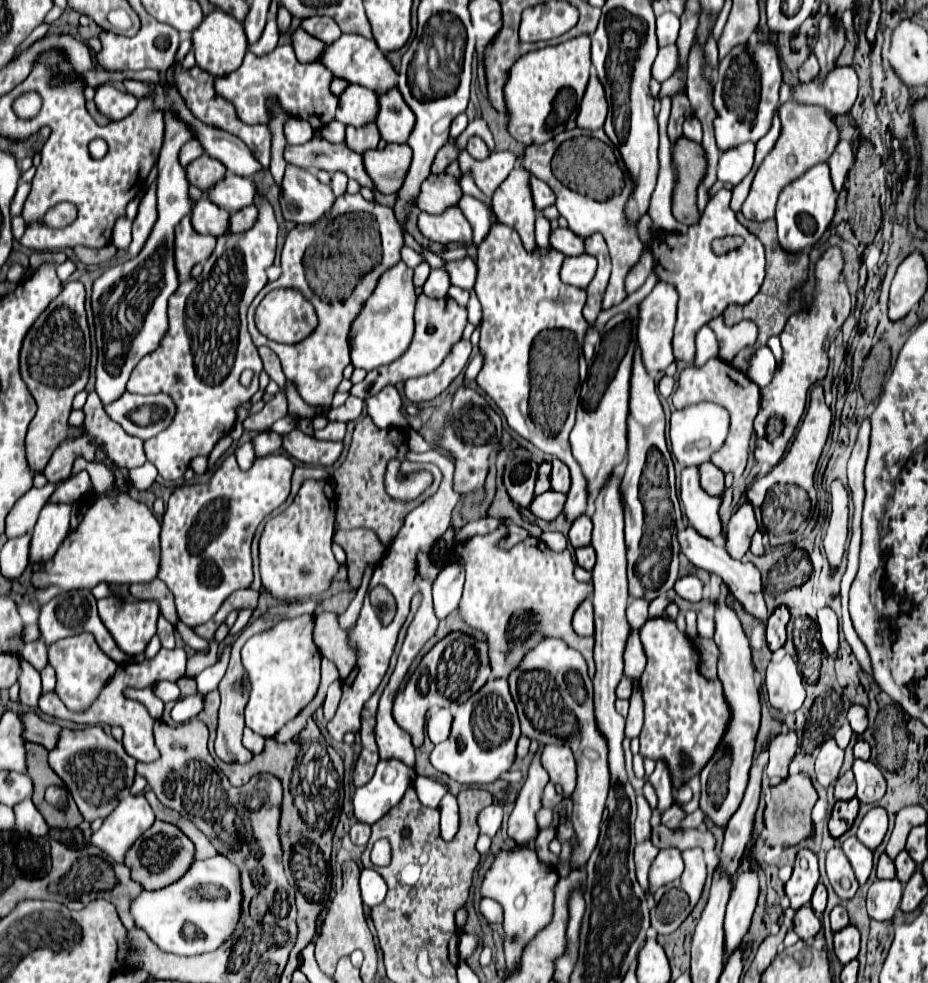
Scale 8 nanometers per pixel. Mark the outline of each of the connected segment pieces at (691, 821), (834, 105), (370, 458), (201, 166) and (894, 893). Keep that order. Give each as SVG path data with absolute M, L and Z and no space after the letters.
M695 810L693 814L687 814L683 820L681 820L681 824L679 824L679 830L689 830L689 828L699 828L701 824L703 824L703 820L705 820L705 816L703 816L703 812L701 810Z
M835 66L825 80L817 76L807 84L783 84L781 96L783 100L791 98L801 104L823 106L829 114L847 114L857 98L857 74L853 66Z
M365 416L365 418L363 418L363 420L361 420L361 422L357 422L357 426L355 426L355 432L353 432L353 442L351 442L351 448L349 448L349 452L347 452L347 458L345 458L345 462L343 462L343 464L341 464L341 466L339 466L339 468L337 468L337 470L335 470L335 474L333 474L333 478L335 478L335 482L337 482L337 488L335 488L335 490L337 490L337 510L335 510L335 512L337 512L337 528L339 528L339 530L353 530L353 528L369 528L369 530L373 530L373 532L375 532L375 534L377 534L377 536L379 536L379 540L381 540L381 542L383 542L383 546L389 546L389 544L391 544L391 542L393 542L393 538L395 538L395 536L397 536L397 532L399 532L399 528L401 528L401 522L403 522L403 516L405 516L405 514L407 514L407 512L409 512L409 510L413 510L413 508L415 508L415 507L416 507L416 506L417 506L417 505L418 505L418 503L419 503L419 501L418 501L418 499L421 499L421 498L429 498L429 496L432 496L432 495L433 495L433 494L435 494L435 492L437 492L437 490L438 490L438 488L439 488L439 485L440 485L440 483L441 483L441 472L439 472L439 469L438 469L438 468L437 468L437 466L435 466L435 465L433 465L433 464L430 464L430 463L426 463L426 464L419 464L419 463L414 463L414 473L415 473L415 472L417 472L417 471L419 471L419 470L427 470L427 471L429 471L429 472L430 472L430 473L431 473L431 474L432 474L432 475L433 475L433 484L431 484L431 486L429 486L429 488L427 488L427 490L426 490L426 491L425 491L425 492L424 492L424 493L423 493L423 494L422 494L422 495L421 495L421 496L420 496L420 497L418 497L418 498L417 498L417 499L416 499L416 500L414 500L414 501L411 501L411 502L401 502L401 500L395 500L395 498L391 498L391 496L389 496L389 494L387 494L387 492L385 492L385 484L383 484L383 480L385 480L385 468L387 468L387 464L389 464L389 460L393 460L393 458L399 458L399 460L403 460L403 458L405 458L405 452L407 452L407 440L405 440L405 436L399 436L399 434L397 434L397 432L395 432L395 430L391 430L391 428L385 428L385 430L381 430L381 428L377 428L377 426L375 426L375 424L373 424L373 420L371 420L371 418L369 418L369 416Z
M203 154L203 156L195 158L185 168L185 172L187 172L187 180L191 186L197 186L199 190L207 192L215 182L219 182L225 176L225 166L219 160Z
M875 880L867 892L867 912L873 920L891 920L901 902L903 884L899 880Z

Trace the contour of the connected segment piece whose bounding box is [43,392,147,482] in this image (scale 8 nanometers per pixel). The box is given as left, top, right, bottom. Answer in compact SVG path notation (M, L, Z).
M89 392L87 396L87 402L83 406L83 414L85 414L85 420L81 424L83 432L77 436L77 438L67 438L51 456L49 464L45 466L43 474L47 476L49 482L57 482L57 480L67 480L71 476L71 470L73 470L73 462L77 458L85 458L89 462L95 462L95 454L97 450L103 450L105 456L117 466L117 468L123 468L123 470L131 470L131 468L137 468L137 466L143 466L145 464L145 452L143 452L143 440L141 438L135 438L127 432L123 432L123 428L113 422L105 410L103 410L103 404L99 400L99 396L95 392Z

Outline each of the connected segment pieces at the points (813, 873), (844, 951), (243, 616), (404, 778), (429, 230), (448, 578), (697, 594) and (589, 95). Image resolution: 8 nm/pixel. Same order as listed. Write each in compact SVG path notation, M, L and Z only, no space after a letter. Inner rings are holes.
M809 849L798 852L791 875L785 884L785 892L791 900L791 908L799 910L811 900L811 894L819 882L820 872L817 856Z
M847 926L841 932L835 932L835 954L841 964L851 962L859 954L859 930Z
M251 609L241 611L238 614L238 617L236 622L234 623L234 626L232 626L229 629L229 635L235 635L239 633L240 631L242 631L244 627L248 624L252 615L253 615L253 610Z
M381 760L375 776L353 794L353 814L357 822L375 824L393 808L413 784L413 770L399 760Z
M457 206L447 208L443 214L421 212L417 218L417 226L419 232L431 242L441 242L441 244L465 242L467 246L471 246L471 224Z
M461 560L447 562L443 566L443 570L433 582L433 602L435 602L437 618L445 618L451 610L459 606L463 580L465 580L465 568Z
M681 576L681 578L675 582L673 590L675 590L681 598L685 598L685 600L689 600L689 602L699 602L699 600L701 600L703 584L701 584L701 580L695 578L695 576Z
M591 74L591 80L587 84L581 108L579 108L579 116L577 116L577 126L579 128L589 128L589 130L597 130L603 126L607 116L607 100L605 100L605 90L603 84L599 82L597 74Z

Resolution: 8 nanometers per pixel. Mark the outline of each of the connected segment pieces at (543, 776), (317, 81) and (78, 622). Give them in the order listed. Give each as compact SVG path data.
M539 746L539 750L535 752L535 756L529 764L525 784L517 796L515 810L509 818L509 836L521 846L527 844L529 840L537 838L537 832L539 832L537 822L535 822L535 812L541 808L541 792L543 792L545 784L549 782L547 770L541 764L541 750L543 750L543 746Z
M287 44L287 46L277 46L271 54L265 54L265 56L255 56L249 52L239 70L235 70L231 76L217 78L215 90L219 96L235 104L237 116L245 124L267 124L269 112L265 108L265 100L267 96L273 94L279 98L287 114L307 120L317 130L323 124L329 124L331 120L335 120L339 98L329 92L331 80L333 80L333 74L323 64L299 62L295 58L293 46Z
M69 590L69 592L61 592L57 594L55 598L51 598L47 604L41 606L41 614L39 614L39 632L45 640L47 646L51 646L53 642L57 640L63 640L63 638L69 638L69 636L75 636L75 634L81 634L81 632L91 632L99 644L99 648L117 664L121 662L127 662L127 660L135 660L131 656L127 656L125 652L121 652L115 644L115 640L111 638L109 630L103 626L99 614L97 614L97 600L91 592L87 590Z

